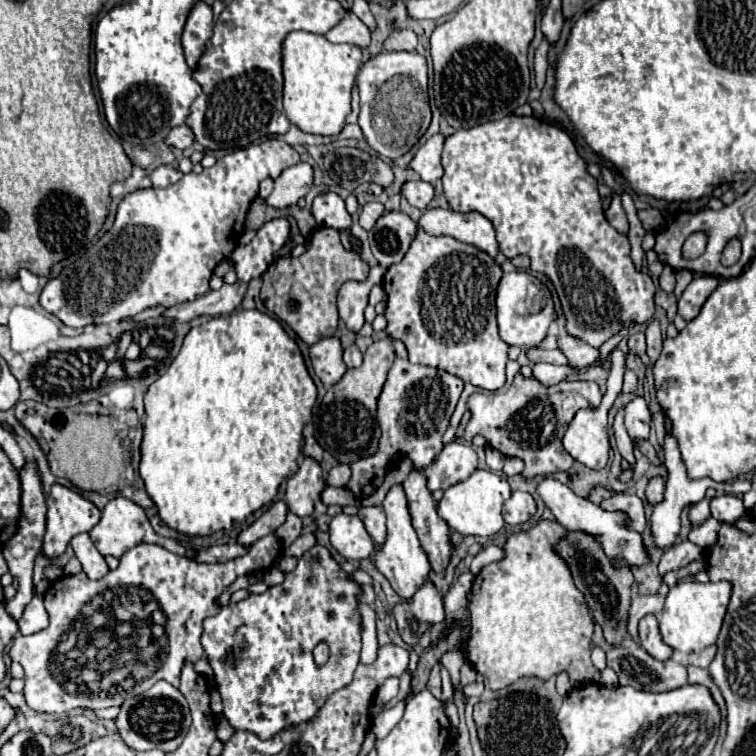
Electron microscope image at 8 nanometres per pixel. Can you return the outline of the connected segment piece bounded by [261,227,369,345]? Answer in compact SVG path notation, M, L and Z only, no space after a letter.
M317 227L309 239L301 257L279 257L263 275L261 299L265 307L285 321L307 345L317 343L323 337L333 337L337 331L337 291L345 281L365 281L369 263L359 253L341 245L341 231L333 227Z

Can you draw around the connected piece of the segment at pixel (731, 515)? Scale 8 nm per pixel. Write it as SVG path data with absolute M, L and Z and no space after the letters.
M717 495L711 501L711 515L721 523L731 523L745 513L743 501L735 495Z

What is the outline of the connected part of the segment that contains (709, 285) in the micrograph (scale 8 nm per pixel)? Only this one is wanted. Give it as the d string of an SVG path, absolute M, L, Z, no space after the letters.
M697 275L693 277L693 281L687 285L687 289L683 291L683 295L679 297L679 315L685 321L693 321L697 317L697 313L701 311L703 303L707 301L707 297L717 289L719 279L713 275Z

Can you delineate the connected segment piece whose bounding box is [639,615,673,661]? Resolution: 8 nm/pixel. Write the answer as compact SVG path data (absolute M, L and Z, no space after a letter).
M645 615L639 621L639 643L655 659L667 661L673 655L673 649L667 647L659 635L659 625L655 615Z

